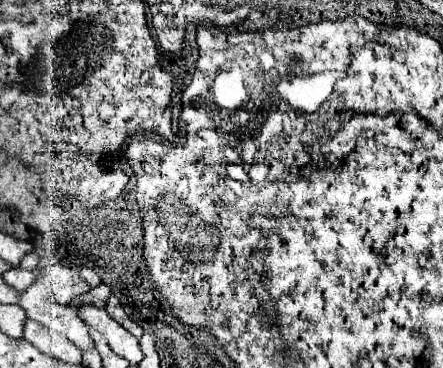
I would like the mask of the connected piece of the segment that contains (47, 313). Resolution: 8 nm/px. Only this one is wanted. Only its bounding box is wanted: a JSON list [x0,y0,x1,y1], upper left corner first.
[18,285,94,350]

